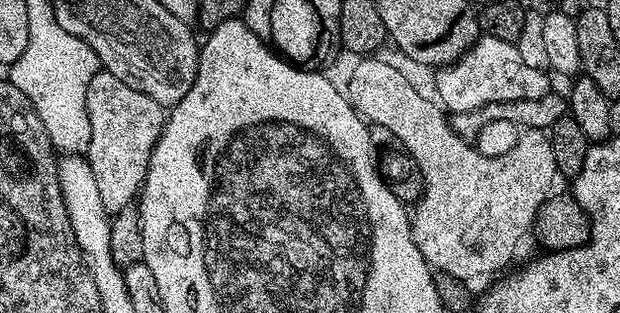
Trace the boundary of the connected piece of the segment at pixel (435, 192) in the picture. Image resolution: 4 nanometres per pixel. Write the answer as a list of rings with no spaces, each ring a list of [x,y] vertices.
[[[380,58],[355,61],[357,64],[348,76],[346,95],[365,121],[380,124],[395,134],[404,132],[404,144],[408,147],[404,148],[424,179],[424,193],[416,201],[410,216],[412,237],[418,250],[422,250],[422,258],[426,258],[428,267],[437,273],[454,275],[467,282],[473,282],[479,276],[503,273],[503,268],[515,258],[524,235],[527,237],[531,233],[538,210],[553,191],[552,183],[558,179],[549,133],[544,130],[521,131],[517,145],[508,154],[483,156],[478,149],[468,145],[471,143],[465,137],[454,131],[449,117],[435,103],[432,105],[426,97],[420,96],[419,90],[394,65],[376,59]]]

